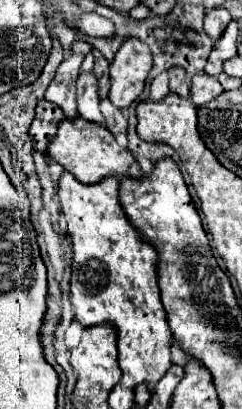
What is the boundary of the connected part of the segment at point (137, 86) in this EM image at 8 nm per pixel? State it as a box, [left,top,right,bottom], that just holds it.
[108,39,152,109]

